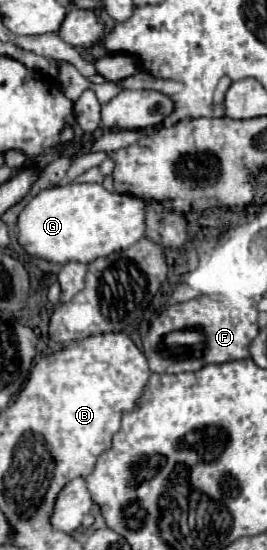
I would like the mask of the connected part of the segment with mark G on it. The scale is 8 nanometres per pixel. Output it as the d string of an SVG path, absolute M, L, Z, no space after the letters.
M71 183L63 187L49 187L35 195L17 219L17 241L33 257L63 265L63 263L91 263L99 257L107 257L115 251L131 247L145 235L145 203L131 195L109 193L99 183Z

